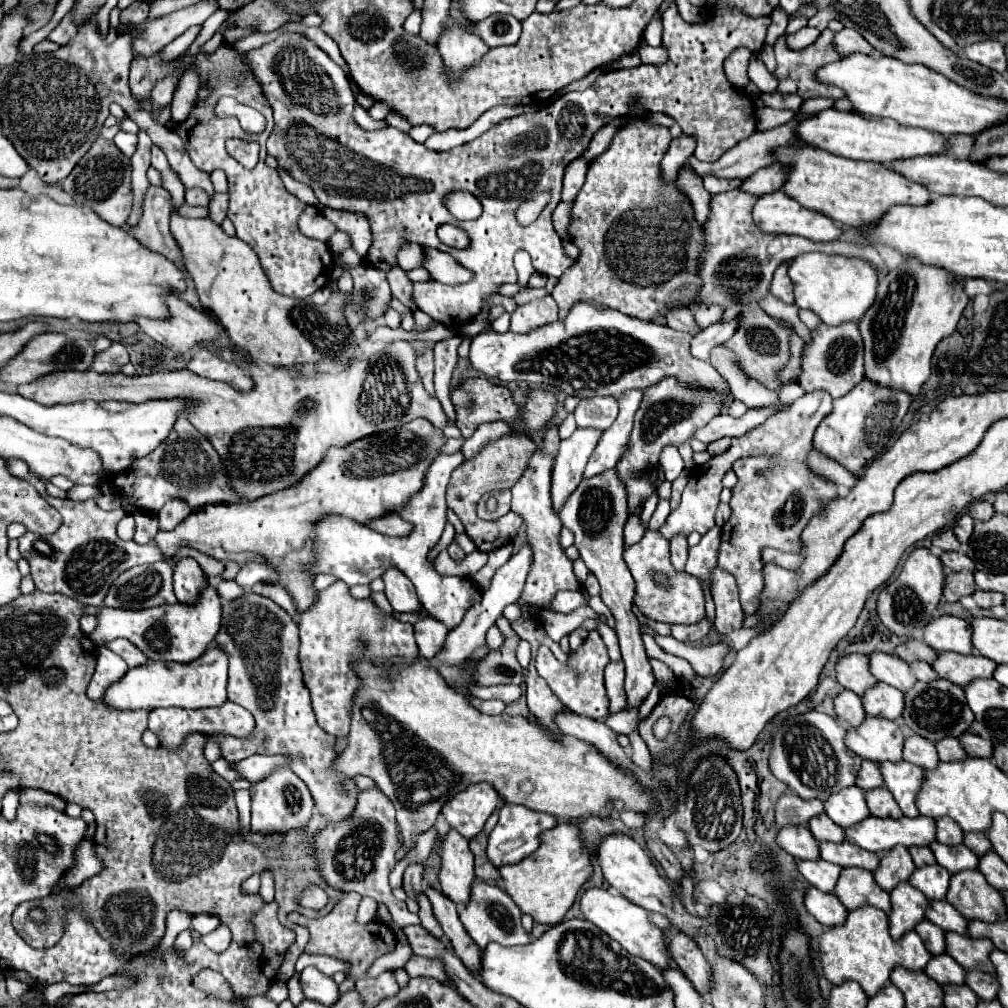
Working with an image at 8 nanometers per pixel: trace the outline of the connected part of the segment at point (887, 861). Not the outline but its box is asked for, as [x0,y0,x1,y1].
[872,846,916,892]

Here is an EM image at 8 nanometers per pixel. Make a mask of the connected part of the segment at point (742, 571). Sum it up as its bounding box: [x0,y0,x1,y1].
[718,456,838,616]

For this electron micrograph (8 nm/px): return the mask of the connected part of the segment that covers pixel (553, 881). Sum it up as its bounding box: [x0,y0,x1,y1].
[500,824,594,926]

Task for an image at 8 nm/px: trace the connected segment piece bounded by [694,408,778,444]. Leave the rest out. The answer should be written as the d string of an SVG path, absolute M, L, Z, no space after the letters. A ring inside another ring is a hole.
M762 408L762 410L748 410L744 416L740 418L732 418L728 414L720 414L716 418L712 418L702 430L694 432L694 438L698 438L704 444L710 444L714 440L720 440L724 436L742 436L748 430L756 428L758 424L762 424L770 414L776 414L776 408Z

